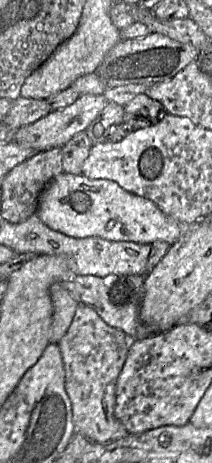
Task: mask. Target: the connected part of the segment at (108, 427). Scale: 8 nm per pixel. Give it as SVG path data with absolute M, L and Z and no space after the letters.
M78 304L64 336L57 343L65 370L65 391L71 402L72 421L75 433L99 444L109 443L126 437L129 433L115 417L116 382L127 356L130 340L126 334L105 323L89 306Z

